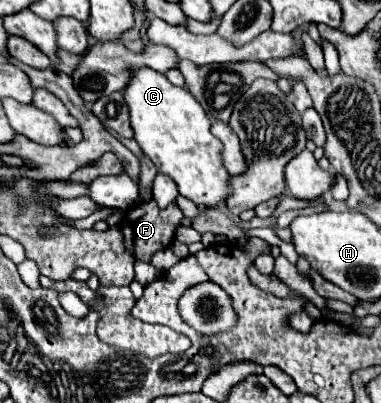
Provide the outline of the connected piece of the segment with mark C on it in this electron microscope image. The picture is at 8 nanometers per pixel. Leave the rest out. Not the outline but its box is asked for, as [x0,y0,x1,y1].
[123,68,229,206]

